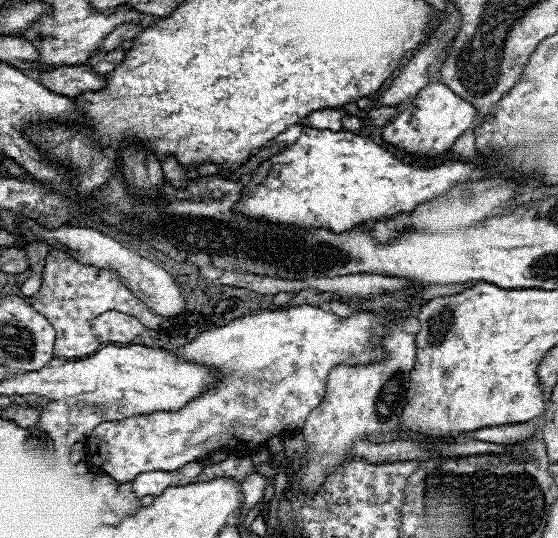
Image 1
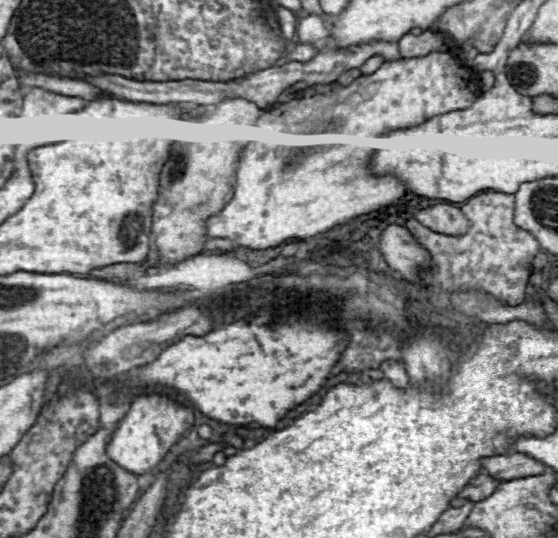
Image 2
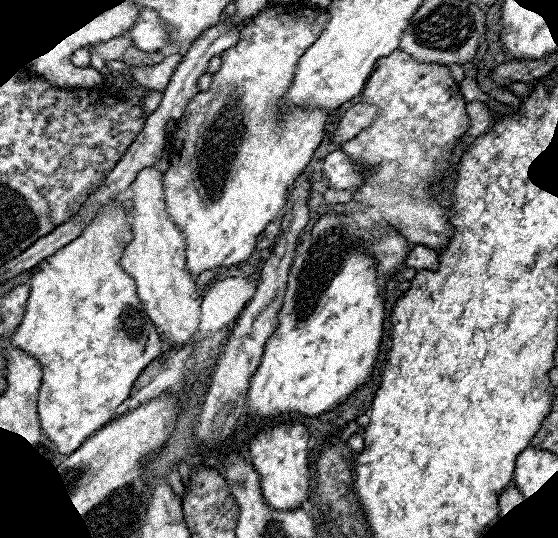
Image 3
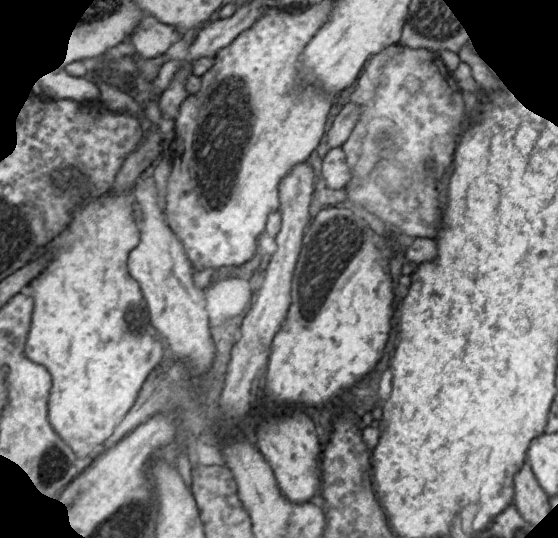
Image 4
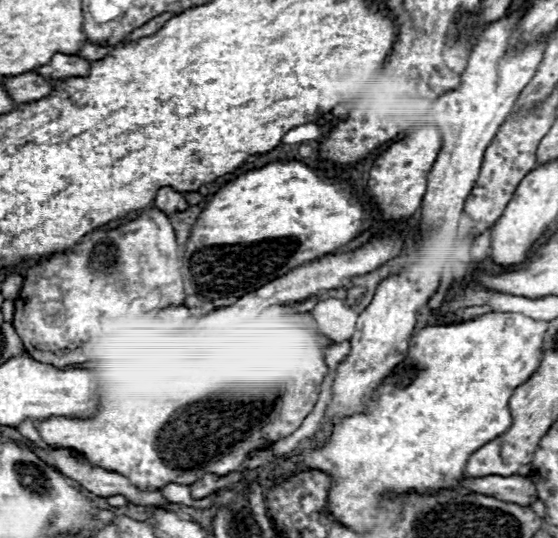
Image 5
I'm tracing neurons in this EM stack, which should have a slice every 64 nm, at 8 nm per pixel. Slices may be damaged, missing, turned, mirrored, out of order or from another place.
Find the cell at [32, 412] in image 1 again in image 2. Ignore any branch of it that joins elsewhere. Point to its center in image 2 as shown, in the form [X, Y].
[546, 104]

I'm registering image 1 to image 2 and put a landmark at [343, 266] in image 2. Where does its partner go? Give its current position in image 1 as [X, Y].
[227, 283]

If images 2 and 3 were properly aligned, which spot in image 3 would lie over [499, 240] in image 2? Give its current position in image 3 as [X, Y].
[416, 91]

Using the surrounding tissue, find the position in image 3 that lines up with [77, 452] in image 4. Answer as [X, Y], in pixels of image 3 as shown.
[65, 444]

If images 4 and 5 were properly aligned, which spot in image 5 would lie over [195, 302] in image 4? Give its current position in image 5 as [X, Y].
[359, 334]

